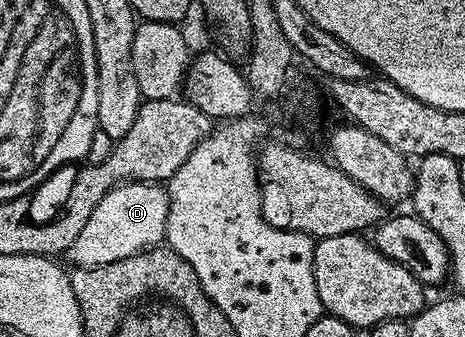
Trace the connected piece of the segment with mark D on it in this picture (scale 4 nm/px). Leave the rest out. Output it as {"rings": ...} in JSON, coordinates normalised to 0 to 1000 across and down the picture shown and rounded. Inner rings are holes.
{"rings":[[[269,537],[262,549],[247,549],[228,582],[211,602],[211,614],[202,614],[202,638],[194,638],[194,650],[185,650],[185,674],[176,674],[176,697],[168,697],[168,709],[159,709],[159,721],[144,748],[148,766],[155,763],[157,789],[174,798],[209,798],[215,786],[234,786],[237,780],[254,780],[273,763],[286,763],[292,751],[308,751],[314,739],[342,730],[355,712],[353,688],[357,685],[357,656],[361,650],[361,567],[351,546],[320,543],[314,537]]]}

